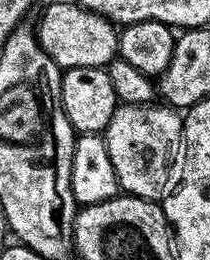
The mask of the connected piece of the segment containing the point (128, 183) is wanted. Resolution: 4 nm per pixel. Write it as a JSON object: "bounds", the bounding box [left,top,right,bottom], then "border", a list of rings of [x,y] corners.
{"bounds":[103,102,185,202],"border":[[[157,102],[121,104],[103,135],[107,154],[111,154],[111,166],[115,166],[117,187],[122,193],[161,202],[181,185],[185,153],[183,116],[178,109]]]}

